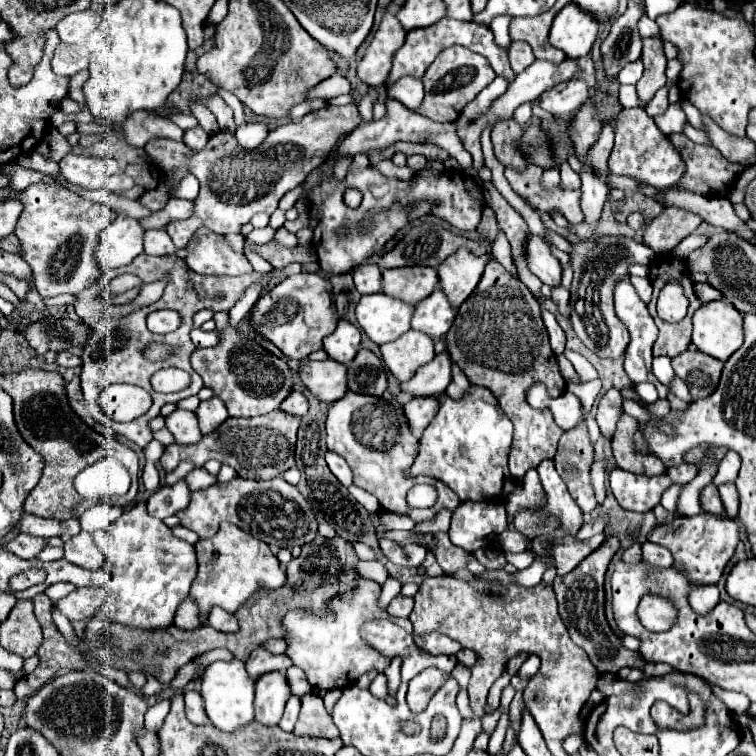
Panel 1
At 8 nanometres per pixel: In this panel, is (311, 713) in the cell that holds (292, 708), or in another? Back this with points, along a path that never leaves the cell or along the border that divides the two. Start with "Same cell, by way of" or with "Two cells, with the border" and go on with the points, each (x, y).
Two cells, with the border (293, 732), (293, 729), (295, 728), (296, 722), (298, 721), (299, 713), (302, 707), (301, 697)

